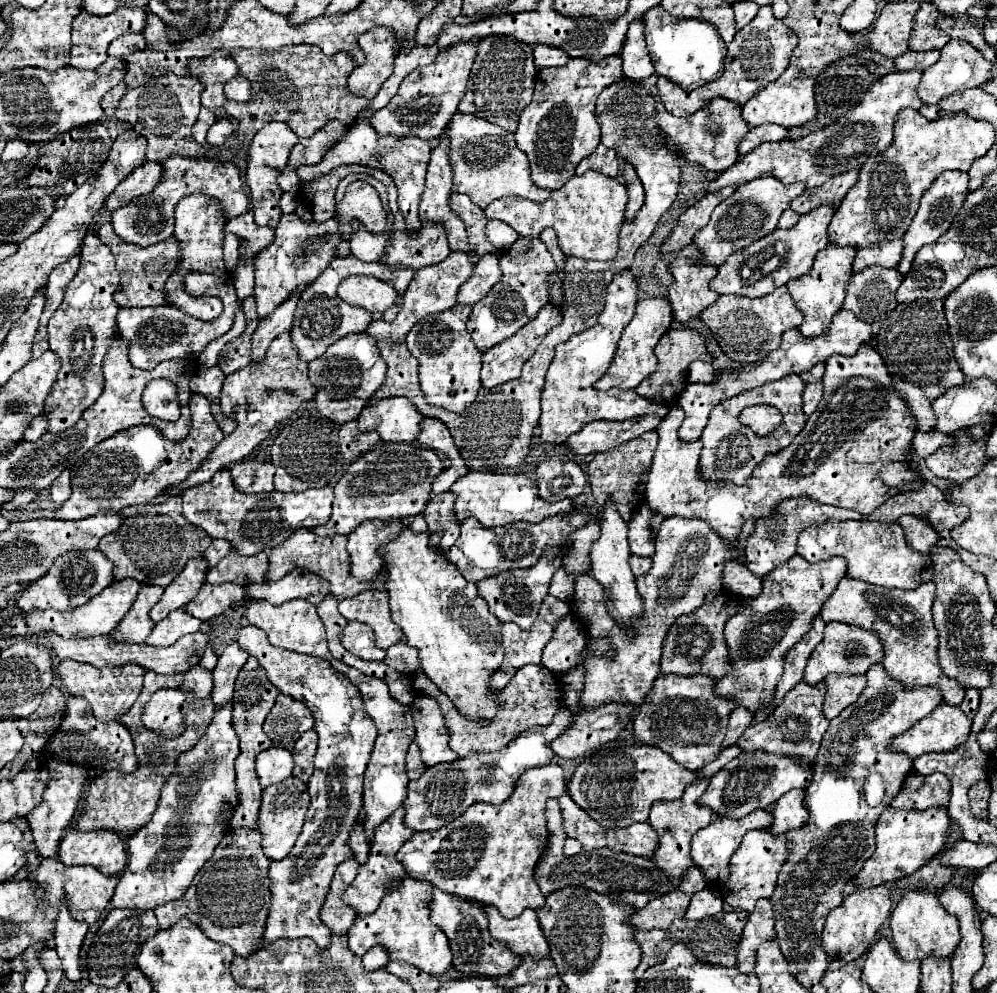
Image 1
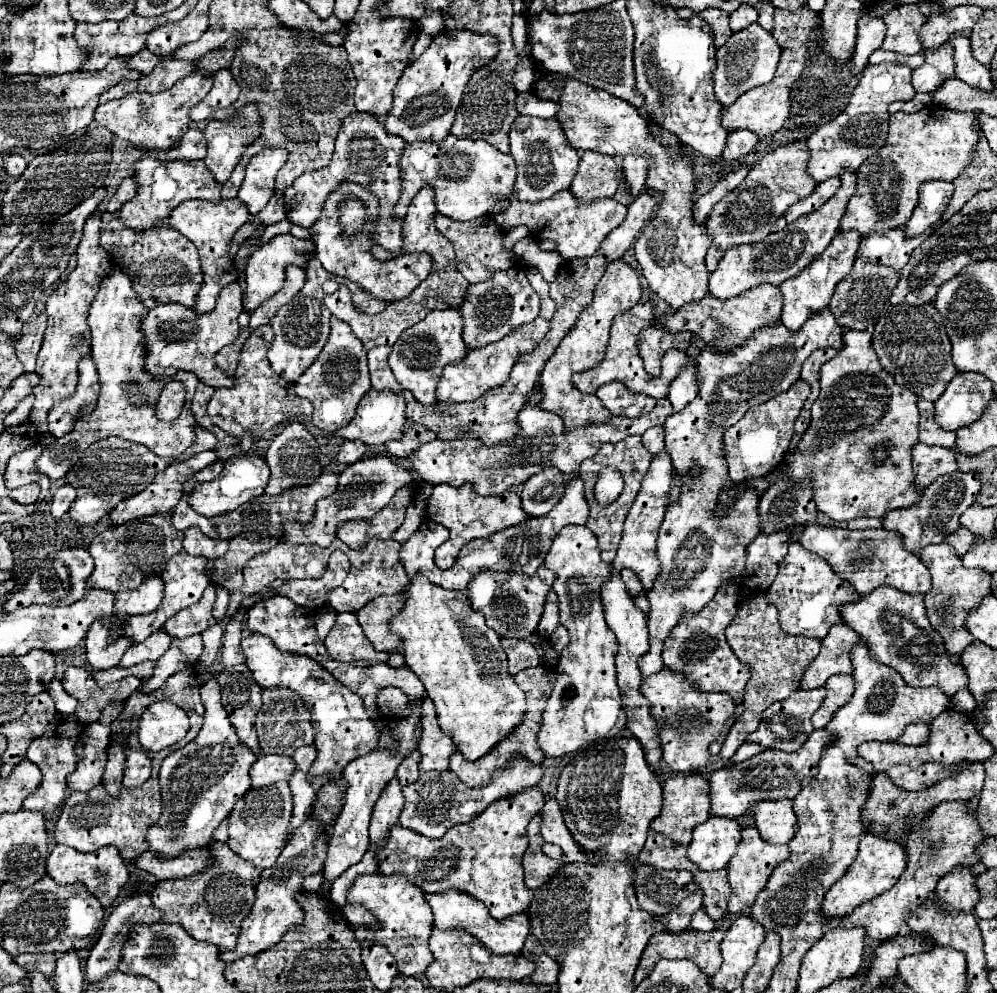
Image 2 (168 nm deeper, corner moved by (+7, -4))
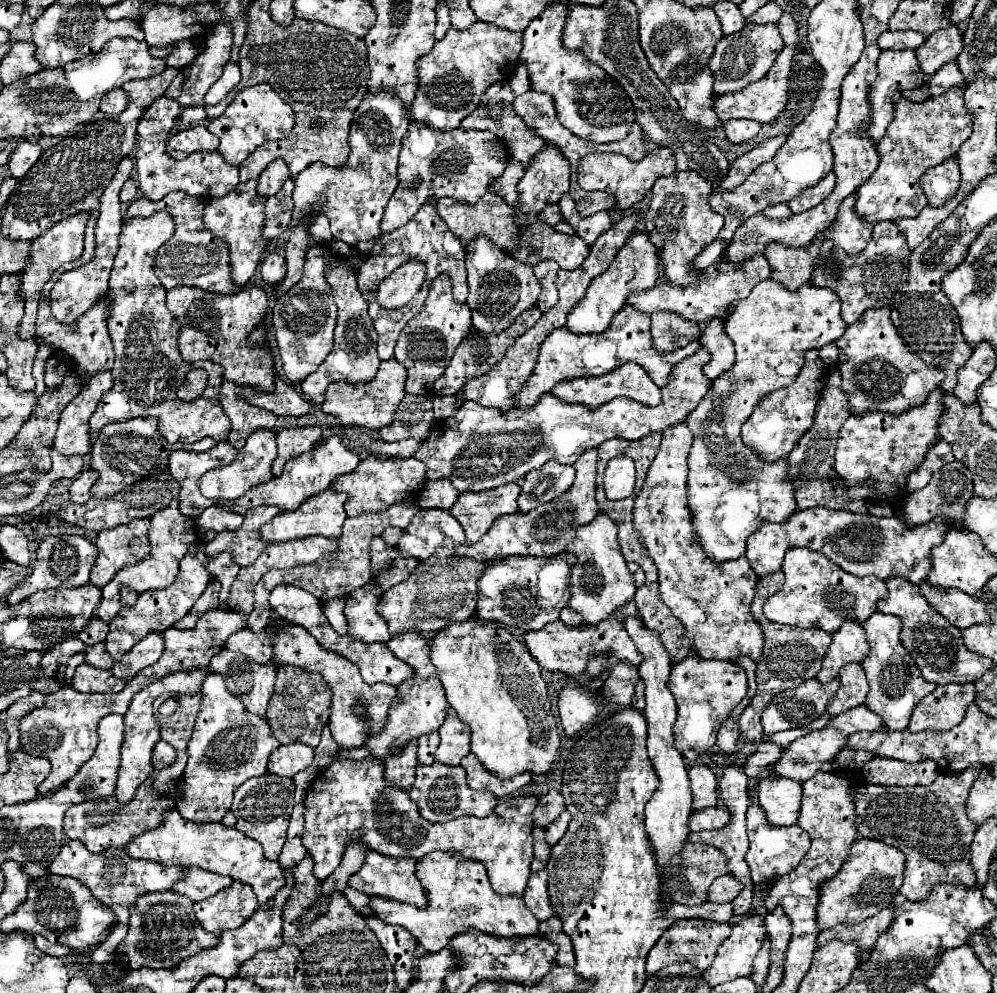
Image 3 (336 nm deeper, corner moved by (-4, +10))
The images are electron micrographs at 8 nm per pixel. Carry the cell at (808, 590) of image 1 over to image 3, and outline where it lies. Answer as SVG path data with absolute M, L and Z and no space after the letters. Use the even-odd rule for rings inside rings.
M789 550L783 560L783 574L783 588L770 596L763 608L769 620L780 624L803 628L815 626L829 634L835 634L847 620L863 624L873 612L877 612L877 602L889 596L885 582L877 576L857 578L827 558L821 558L821 554L813 554L811 550Z

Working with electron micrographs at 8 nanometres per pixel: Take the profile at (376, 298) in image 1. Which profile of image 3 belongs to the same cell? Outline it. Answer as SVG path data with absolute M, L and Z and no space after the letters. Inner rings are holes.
M325 266L325 280L331 286L339 316L337 316L337 326L335 326L335 346L333 346L331 354L301 384L301 392L313 404L323 404L325 390L333 382L345 380L349 384L363 384L363 382L373 380L377 370L379 370L379 362L381 362L377 358L377 350L375 350L377 332L375 332L373 322L371 322L371 318L367 314L367 302L363 300L361 292L357 290L357 274L355 274L355 270L351 270L347 266Z

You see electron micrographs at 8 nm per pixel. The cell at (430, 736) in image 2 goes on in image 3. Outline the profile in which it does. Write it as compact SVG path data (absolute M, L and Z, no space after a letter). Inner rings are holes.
M451 708L447 712L443 726L439 728L439 734L441 734L441 744L435 752L435 760L447 766L457 766L461 758L469 754L469 738L471 738L469 726L463 724L455 714L455 710Z

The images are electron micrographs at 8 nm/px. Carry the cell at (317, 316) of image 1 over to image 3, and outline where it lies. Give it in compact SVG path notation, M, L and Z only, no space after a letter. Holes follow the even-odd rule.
M321 244L309 248L301 280L295 286L291 286L283 296L279 296L273 308L271 324L275 330L283 370L291 384L301 384L313 370L319 368L323 358L333 348L333 328L335 328L337 310L331 288L323 278L325 264L335 264L333 252Z

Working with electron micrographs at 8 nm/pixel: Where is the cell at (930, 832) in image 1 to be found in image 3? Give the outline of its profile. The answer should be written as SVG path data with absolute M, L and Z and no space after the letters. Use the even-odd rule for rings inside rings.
M859 838L851 844L849 856L843 862L841 870L819 886L819 904L817 904L817 926L819 930L833 928L841 922L857 924L865 918L875 916L879 910L889 908L899 894L903 882L905 856L883 842L873 842L869 838Z

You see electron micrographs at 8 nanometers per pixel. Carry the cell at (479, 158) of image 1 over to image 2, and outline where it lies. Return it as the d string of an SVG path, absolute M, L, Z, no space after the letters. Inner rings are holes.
M448 134L442 142L408 144L408 148L404 148L402 152L402 196L396 206L396 216L398 218L406 216L406 208L410 200L418 194L418 190L424 184L432 184L432 188L436 190L436 208L440 214L450 216L454 220L472 220L478 216L486 216L496 204L502 204L502 202L510 204L516 200L514 198L514 176L516 176L514 158L510 154L500 152L486 140L470 140L470 138L458 138L454 134Z

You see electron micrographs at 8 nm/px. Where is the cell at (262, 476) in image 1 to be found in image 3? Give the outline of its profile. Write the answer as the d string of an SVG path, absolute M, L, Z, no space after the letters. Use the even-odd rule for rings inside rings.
M259 428L255 430L245 446L239 450L237 458L229 464L229 466L223 466L223 468L215 468L215 470L209 470L201 482L199 482L199 488L201 488L201 494L205 494L207 498L213 498L213 500L235 500L239 496L243 496L251 486L255 484L261 484L261 482L267 482L273 478L271 474L271 462L277 458L277 444L275 444L275 434L273 430L267 430L267 428Z

